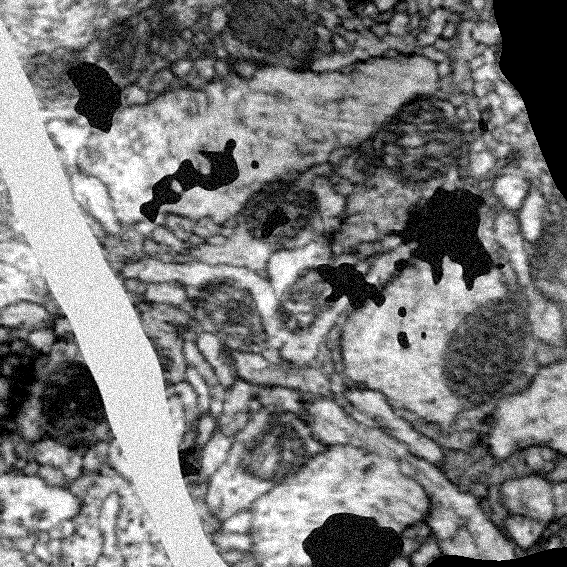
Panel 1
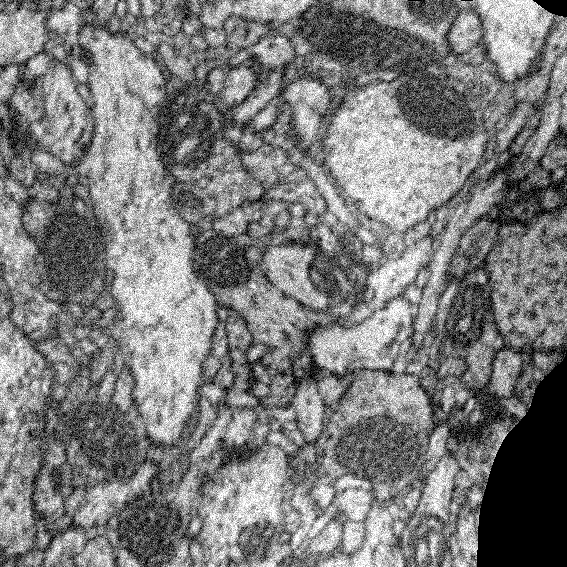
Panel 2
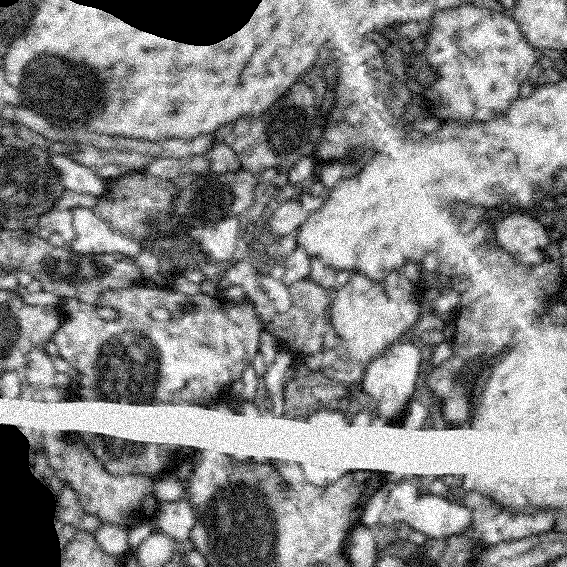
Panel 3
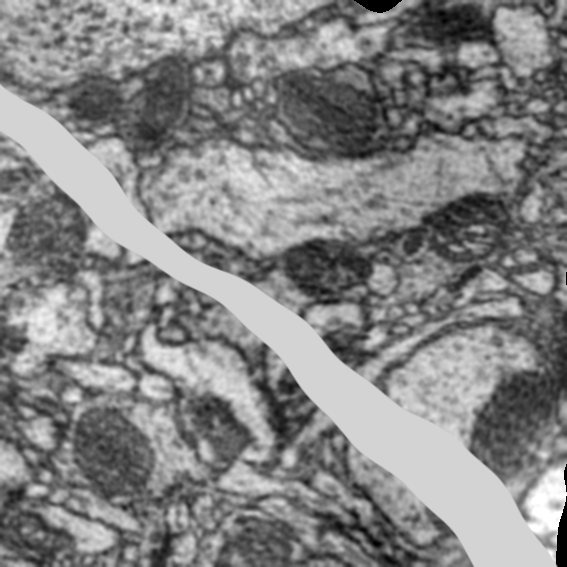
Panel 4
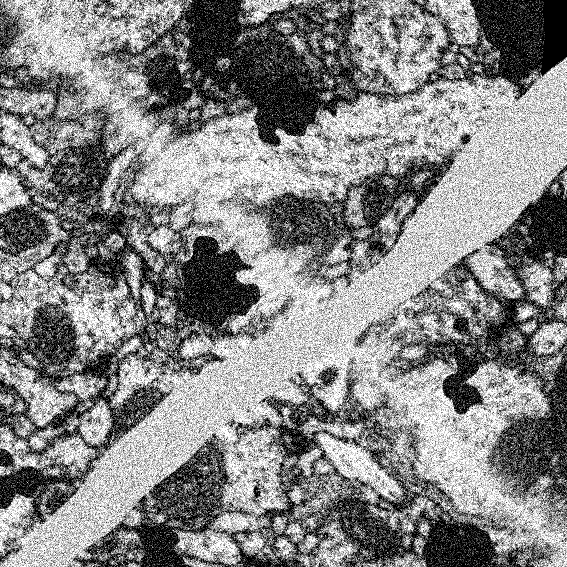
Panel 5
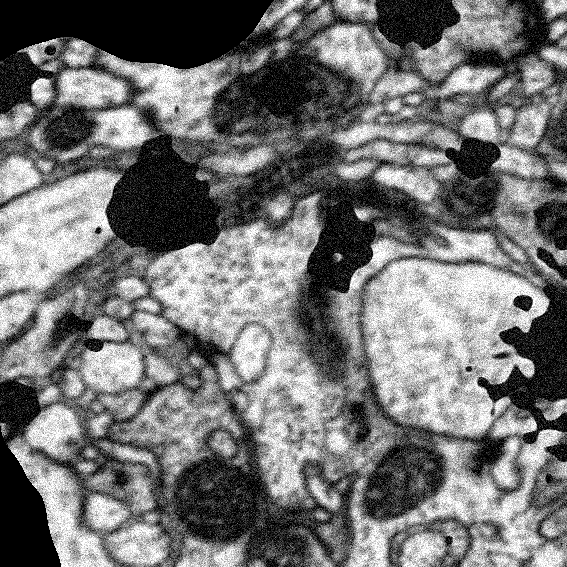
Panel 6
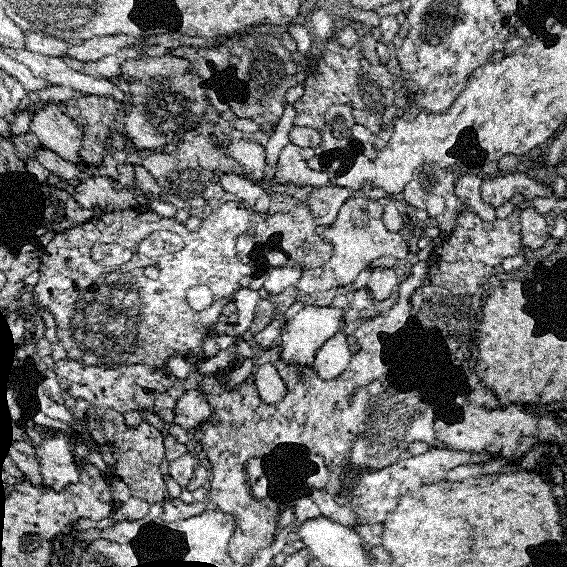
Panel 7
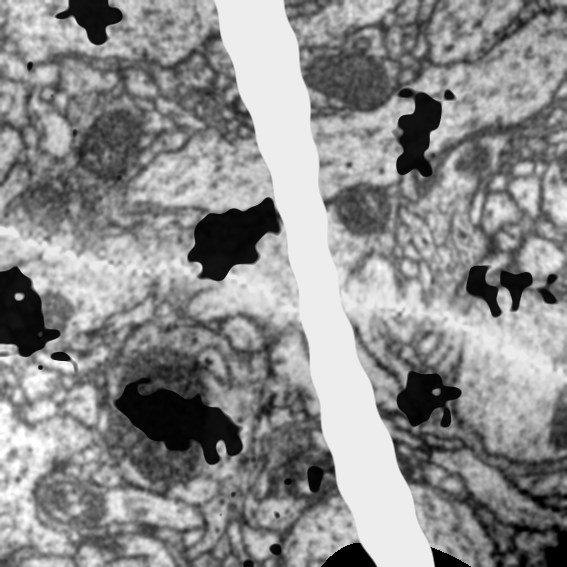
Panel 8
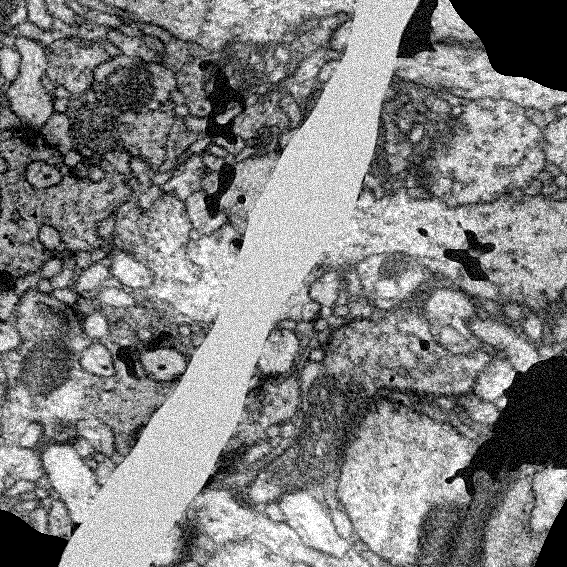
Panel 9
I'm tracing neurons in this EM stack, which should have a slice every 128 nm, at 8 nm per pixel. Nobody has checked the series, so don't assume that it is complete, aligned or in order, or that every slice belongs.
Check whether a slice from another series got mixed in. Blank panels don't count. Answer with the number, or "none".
6

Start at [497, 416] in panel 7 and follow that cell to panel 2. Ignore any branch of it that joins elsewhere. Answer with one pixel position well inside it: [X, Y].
[368, 348]

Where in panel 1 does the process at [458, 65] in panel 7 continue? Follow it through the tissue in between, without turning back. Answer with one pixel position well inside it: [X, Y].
[397, 25]

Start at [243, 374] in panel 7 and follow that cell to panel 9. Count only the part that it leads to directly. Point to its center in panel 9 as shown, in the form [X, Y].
[94, 326]

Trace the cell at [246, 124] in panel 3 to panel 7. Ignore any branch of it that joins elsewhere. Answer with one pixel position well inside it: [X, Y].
[253, 76]

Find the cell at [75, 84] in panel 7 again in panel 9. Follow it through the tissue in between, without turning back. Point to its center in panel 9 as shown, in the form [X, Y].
[55, 1]

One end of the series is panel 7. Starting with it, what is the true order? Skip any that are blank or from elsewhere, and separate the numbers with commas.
7, 9, 3, 5, 8, 2, 4, 1

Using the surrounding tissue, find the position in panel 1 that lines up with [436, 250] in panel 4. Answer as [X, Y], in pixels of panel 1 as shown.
[389, 169]

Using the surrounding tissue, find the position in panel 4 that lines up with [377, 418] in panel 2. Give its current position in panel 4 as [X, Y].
[152, 450]

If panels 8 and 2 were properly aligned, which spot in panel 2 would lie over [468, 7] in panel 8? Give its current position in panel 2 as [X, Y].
[48, 126]

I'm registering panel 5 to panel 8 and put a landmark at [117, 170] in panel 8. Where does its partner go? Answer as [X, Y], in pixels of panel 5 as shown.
[104, 181]

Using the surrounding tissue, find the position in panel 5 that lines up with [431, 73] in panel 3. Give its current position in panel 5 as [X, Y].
[343, 52]

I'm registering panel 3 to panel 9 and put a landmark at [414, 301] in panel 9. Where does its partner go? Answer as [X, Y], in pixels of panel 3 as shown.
[482, 244]

